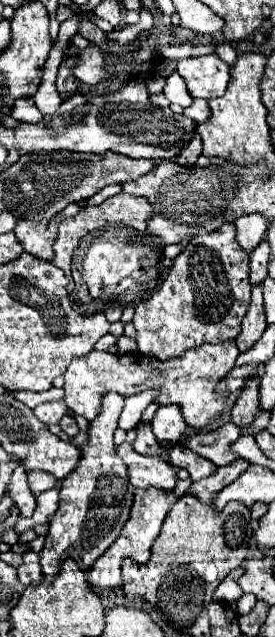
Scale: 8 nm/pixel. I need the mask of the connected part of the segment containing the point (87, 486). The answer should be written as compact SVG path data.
M106 393L106 401L102 401L102 413L90 423L90 439L84 447L80 447L82 465L78 465L70 477L60 481L60 505L50 521L50 533L44 549L40 551L42 575L46 581L56 579L64 559L74 559L84 569L92 569L94 561L122 535L122 527L130 519L134 487L128 481L128 467L116 455L114 445L114 431L118 427L122 407L122 397L116 393Z

